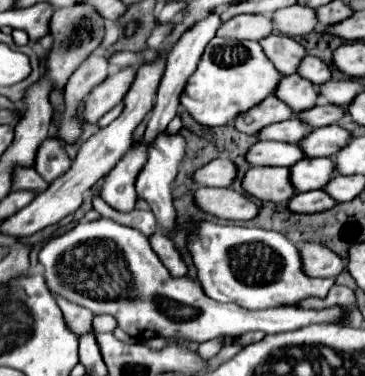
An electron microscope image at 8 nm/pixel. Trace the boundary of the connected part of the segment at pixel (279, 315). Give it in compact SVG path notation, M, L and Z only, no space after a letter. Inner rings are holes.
M113 220L79 222L63 236L51 238L39 252L39 262L45 266L45 280L53 294L61 294L89 308L93 314L113 316L119 328L133 338L165 336L207 342L221 336L233 338L249 331L281 334L309 324L335 324L349 316L349 310L341 306L321 310L299 306L245 310L235 304L209 300L207 294L197 288L195 278L173 278L173 274L169 274L161 258L157 258L155 250L149 246L149 238ZM183 308L191 308L189 318L183 318Z

